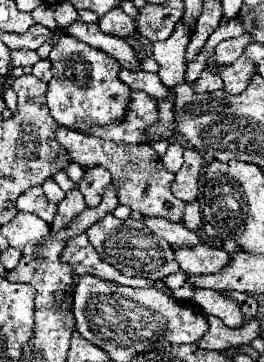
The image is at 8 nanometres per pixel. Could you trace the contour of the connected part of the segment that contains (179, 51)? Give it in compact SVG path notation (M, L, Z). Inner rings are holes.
M179 20L175 24L173 34L167 40L153 44L153 58L159 62L157 76L165 88L173 88L173 86L185 82L185 78L183 78L185 68L187 68L185 50L187 50L189 40L191 40L191 32Z

